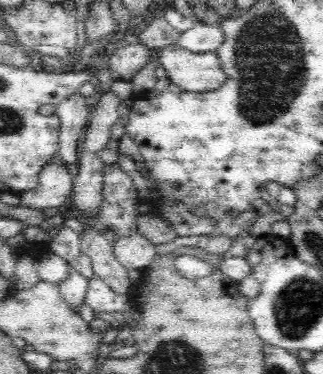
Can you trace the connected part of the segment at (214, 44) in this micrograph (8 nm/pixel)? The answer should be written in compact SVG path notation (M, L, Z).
M215 20L196 23L189 31L180 34L178 44L193 53L216 52L225 41L225 34Z

